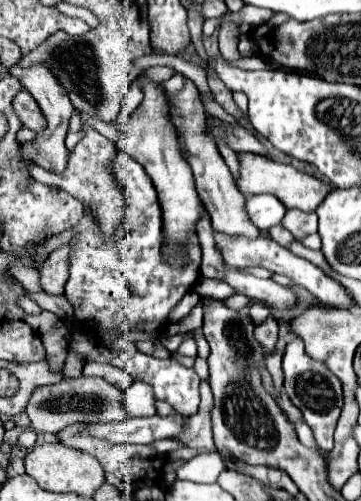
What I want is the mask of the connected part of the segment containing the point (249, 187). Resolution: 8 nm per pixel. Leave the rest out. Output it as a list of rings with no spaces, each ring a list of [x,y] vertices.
[[[239,153],[239,163],[241,163],[241,177],[237,179],[237,187],[241,193],[245,193],[245,195],[271,193],[271,195],[279,197],[283,201],[283,205],[289,209],[301,209],[301,211],[311,213],[333,191],[331,185],[315,179],[313,175],[301,173],[293,165],[283,165],[269,157],[257,155],[257,153]]]

